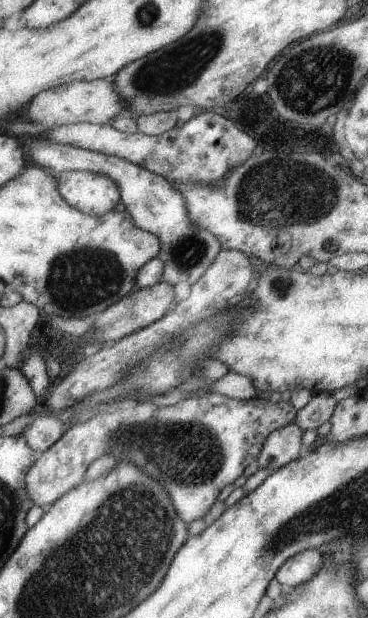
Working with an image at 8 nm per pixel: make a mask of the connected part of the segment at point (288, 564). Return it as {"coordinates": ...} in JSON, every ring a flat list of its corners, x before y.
{"coordinates":[[318,548,308,549,289,557,278,568,275,577,288,590,310,581,322,567,322,555]]}

